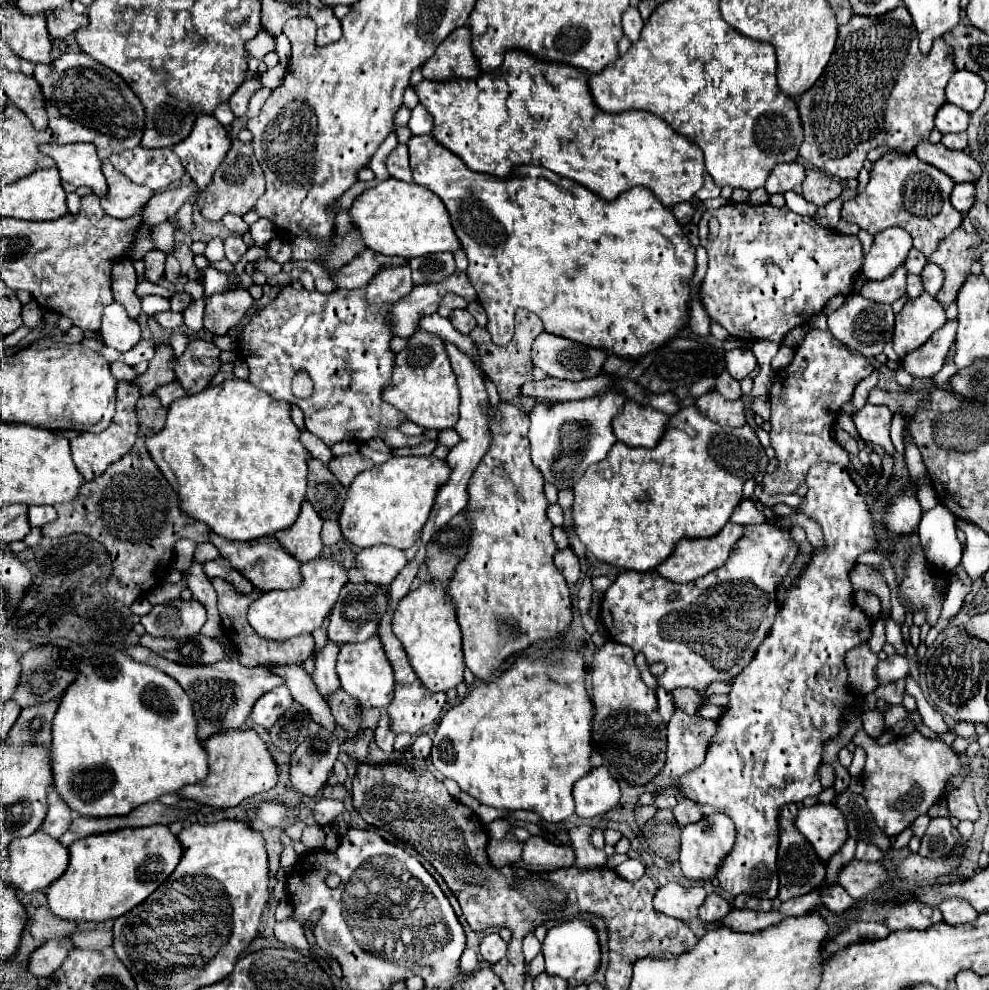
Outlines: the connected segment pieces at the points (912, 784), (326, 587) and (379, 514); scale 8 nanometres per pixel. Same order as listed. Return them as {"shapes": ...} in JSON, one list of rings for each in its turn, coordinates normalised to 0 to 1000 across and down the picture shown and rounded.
{"shapes":[[[[869,737],[862,749],[873,754],[877,760],[877,770],[871,784],[873,806],[881,816],[885,832],[897,844],[907,844],[919,836],[927,824],[937,822],[937,818],[956,804],[958,792],[962,792],[966,784],[974,784],[972,764],[953,747],[937,745],[931,739],[909,743],[907,747],[891,754]]],[[[321,564],[306,570],[306,590],[288,598],[270,598],[254,608],[252,630],[268,646],[292,646],[321,636],[331,618],[343,604],[343,596],[351,590],[351,576],[339,566]]],[[[397,461],[389,469],[365,477],[355,487],[343,519],[343,531],[349,545],[359,554],[377,554],[383,549],[403,556],[416,554],[424,545],[426,533],[434,523],[442,493],[452,481],[452,469],[438,461]]]]}

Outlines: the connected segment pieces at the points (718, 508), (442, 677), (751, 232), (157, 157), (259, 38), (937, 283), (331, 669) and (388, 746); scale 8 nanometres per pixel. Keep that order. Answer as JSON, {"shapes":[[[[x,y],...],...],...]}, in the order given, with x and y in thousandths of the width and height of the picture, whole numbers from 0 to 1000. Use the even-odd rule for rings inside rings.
{"shapes":[[[[693,410],[678,420],[678,430],[672,430],[662,453],[638,453],[624,446],[604,473],[604,479],[596,479],[594,473],[589,483],[579,491],[579,535],[592,554],[608,568],[632,576],[654,578],[662,576],[680,558],[685,545],[723,541],[735,529],[747,505],[751,505],[751,489],[774,477],[776,461],[757,430],[731,432],[705,412]]],[[[426,590],[401,610],[397,620],[397,640],[405,646],[418,679],[434,699],[458,697],[468,687],[470,671],[466,661],[466,638],[460,626],[460,616],[446,590]]],[[[735,206],[725,212],[713,212],[707,224],[707,238],[709,248],[713,248],[717,257],[717,273],[707,293],[709,305],[719,323],[729,327],[741,341],[753,345],[780,343],[790,347],[798,333],[814,327],[822,317],[828,317],[842,299],[858,299],[873,269],[873,246],[867,238],[854,238],[840,230],[832,230],[824,220],[808,218],[796,208]],[[719,218],[729,226],[727,236],[721,242],[717,240]]],[[[139,147],[112,158],[110,164],[120,174],[130,178],[137,186],[149,188],[155,194],[169,190],[173,184],[183,182],[187,176],[181,160],[173,149],[149,152],[145,147]]],[[[266,30],[256,38],[256,40],[252,40],[250,42],[250,53],[256,57],[256,59],[260,59],[260,61],[264,61],[270,53],[274,53],[278,48],[278,40],[274,38],[274,36],[270,36]]],[[[937,267],[937,271],[933,271],[931,275],[931,285],[935,295],[945,299],[953,287],[953,273],[947,267]]],[[[331,651],[321,663],[319,663],[319,677],[314,681],[314,687],[319,689],[323,701],[331,707],[337,699],[343,697],[343,685],[339,683],[339,663],[343,659],[341,651]]],[[[382,730],[378,739],[378,747],[389,760],[395,760],[399,748],[399,741],[393,737],[393,730]]]]}

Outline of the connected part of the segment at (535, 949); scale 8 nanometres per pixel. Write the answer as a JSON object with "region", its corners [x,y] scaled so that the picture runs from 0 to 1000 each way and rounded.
{"region":[[[533,943],[531,949],[529,949],[529,964],[531,964],[531,970],[537,972],[547,960],[547,952],[539,945],[539,943]]]}

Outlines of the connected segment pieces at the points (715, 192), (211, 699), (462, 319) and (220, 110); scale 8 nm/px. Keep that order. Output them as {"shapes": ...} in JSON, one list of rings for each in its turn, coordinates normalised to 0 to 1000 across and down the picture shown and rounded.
{"shapes":[[[[713,174],[711,176],[711,182],[713,182],[713,186],[711,186],[711,190],[703,196],[707,202],[715,202],[715,200],[727,200],[727,194],[729,194],[729,190],[727,188],[723,188],[723,184],[719,182],[719,178]]],[[[130,653],[126,655],[130,663],[134,663],[139,669],[147,669],[153,673],[159,673],[173,685],[185,693],[189,703],[193,705],[195,721],[199,725],[199,745],[205,749],[211,743],[230,737],[230,735],[244,735],[262,703],[272,699],[278,693],[284,693],[286,687],[270,677],[270,673],[258,673],[250,675],[244,673],[238,667],[221,667],[217,671],[201,671],[201,673],[191,673],[191,671],[177,671],[171,667],[165,667],[163,663],[157,663],[153,657],[145,653]]],[[[460,313],[460,315],[456,315],[454,323],[460,329],[460,333],[464,333],[466,337],[474,337],[480,331],[480,327],[482,327],[480,321],[472,313]]],[[[223,103],[223,105],[219,107],[219,111],[217,111],[217,115],[215,115],[215,117],[217,117],[219,121],[223,121],[228,129],[232,129],[232,125],[238,121],[238,117],[234,115],[234,109],[232,109],[232,105],[230,105],[230,103]]]]}

